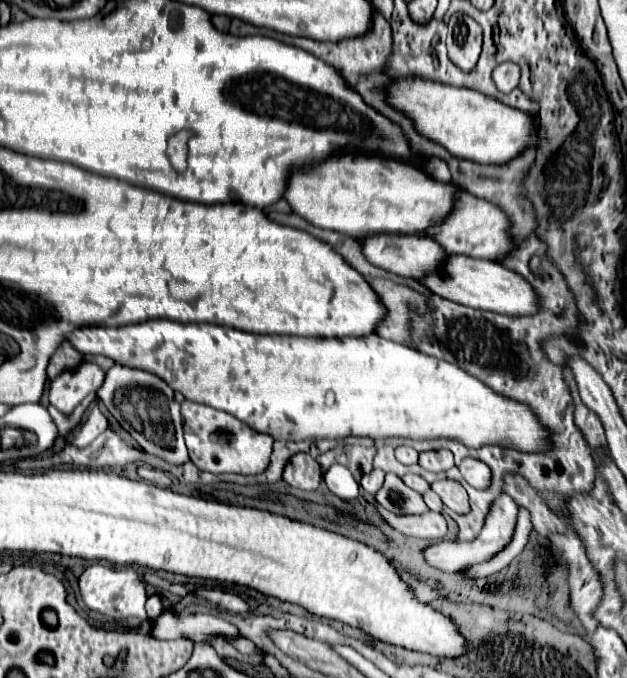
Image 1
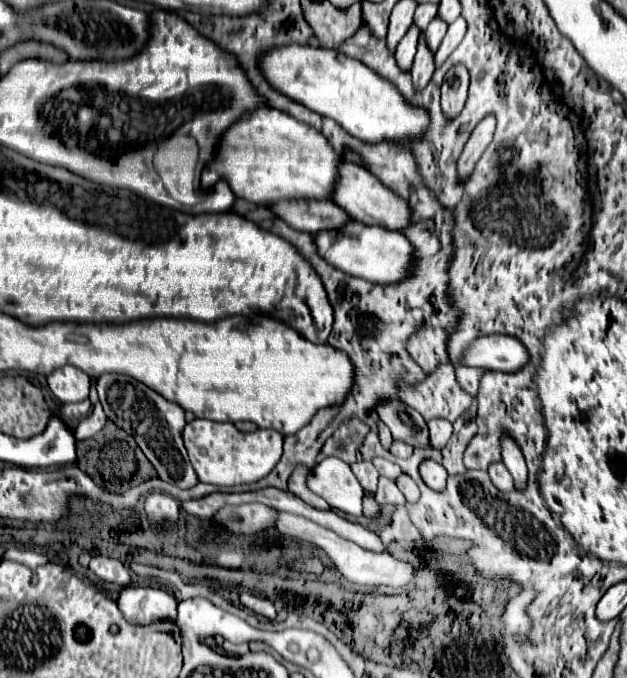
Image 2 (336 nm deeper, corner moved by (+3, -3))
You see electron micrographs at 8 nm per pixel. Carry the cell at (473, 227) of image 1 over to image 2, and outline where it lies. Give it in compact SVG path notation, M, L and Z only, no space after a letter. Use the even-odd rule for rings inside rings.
M342 160L340 162L340 176L336 178L336 196L332 196L332 202L348 212L352 220L382 226L388 230L398 230L408 226L410 222L410 210L408 204L404 204L402 198L398 198L392 190L388 190L384 184L378 182L376 176L366 172L362 166Z

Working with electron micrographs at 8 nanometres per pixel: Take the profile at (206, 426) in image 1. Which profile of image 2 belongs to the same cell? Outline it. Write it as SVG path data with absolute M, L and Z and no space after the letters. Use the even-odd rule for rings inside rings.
M200 418L188 422L184 428L184 444L200 482L216 486L250 484L264 478L282 456L282 440L284 436L276 430L240 432L230 422L212 422Z

